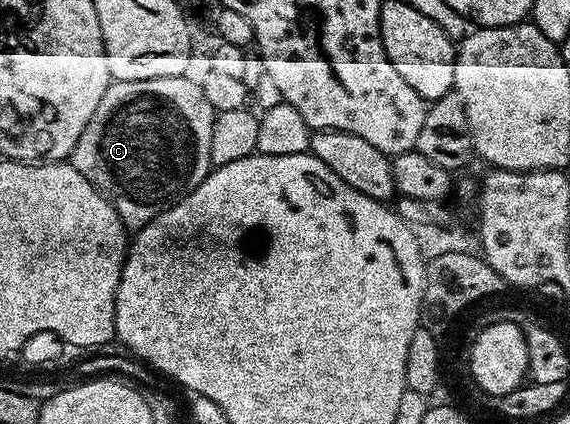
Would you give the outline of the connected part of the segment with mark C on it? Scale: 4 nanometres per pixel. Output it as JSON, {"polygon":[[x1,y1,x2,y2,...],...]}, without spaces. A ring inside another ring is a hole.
{"polygon":[[193,76,184,77,161,77,160,79,144,79,143,81,115,81,111,80,108,91,104,91,104,99,100,99,100,107,96,107,96,115,84,127,84,135,76,143,72,154,72,164,88,183,92,183,95,189,110,202,110,205,118,213,122,224,127,230,137,231,148,223,152,223,164,211,168,211,177,201,182,201,196,187,200,187,202,180,210,174,212,168,210,163,210,147,212,144,212,127,214,126,215,111,212,103,208,103,208,98,204,96,201,84,197,80,193,81]]}

